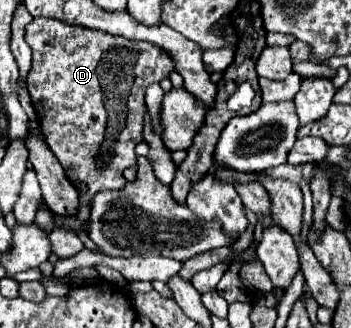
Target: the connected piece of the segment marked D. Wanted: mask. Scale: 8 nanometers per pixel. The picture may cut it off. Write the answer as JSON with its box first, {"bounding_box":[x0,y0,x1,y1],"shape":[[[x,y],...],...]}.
{"bounding_box":[26,18,176,252],"shape":[[[34,18],[26,26],[26,42],[32,48],[32,68],[28,72],[26,84],[38,114],[38,124],[50,150],[68,172],[72,182],[84,182],[86,192],[80,194],[78,214],[74,218],[54,218],[56,226],[66,228],[80,236],[84,246],[93,252],[99,252],[90,240],[86,226],[90,222],[90,204],[92,196],[104,190],[124,188],[126,178],[124,170],[136,164],[136,146],[144,140],[144,114],[146,114],[146,86],[156,84],[168,78],[176,70],[170,54],[158,50],[158,46],[148,42],[136,42],[122,36],[110,36],[106,32],[90,30],[84,26],[72,26],[54,18]]]}

